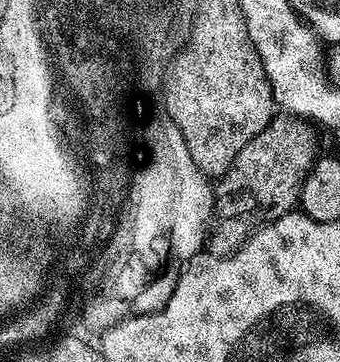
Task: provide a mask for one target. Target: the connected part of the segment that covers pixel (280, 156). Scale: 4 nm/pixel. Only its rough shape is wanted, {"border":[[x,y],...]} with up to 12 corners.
{"border":[[278,114],[214,185],[212,240],[233,253],[299,207],[319,155]]}

